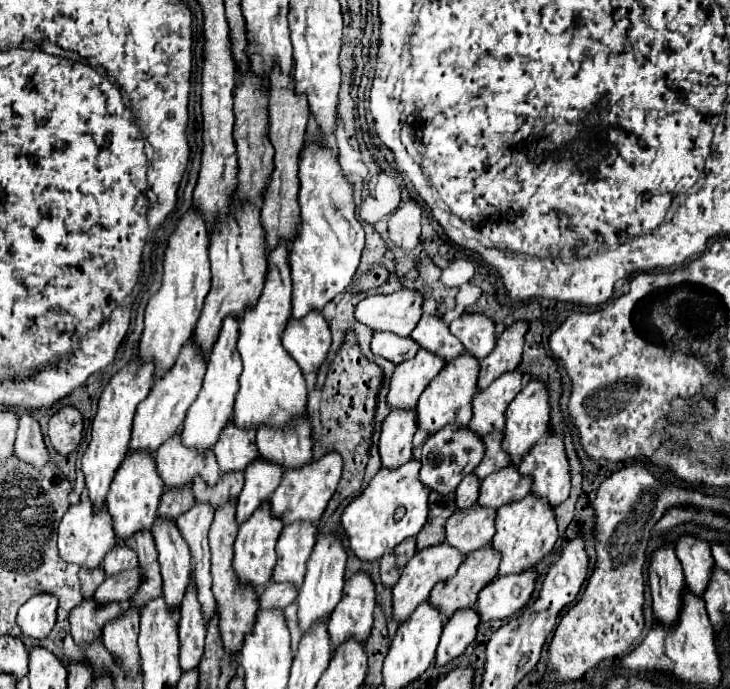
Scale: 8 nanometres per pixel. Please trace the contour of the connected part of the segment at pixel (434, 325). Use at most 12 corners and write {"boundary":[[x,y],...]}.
{"boundary":[[421,316],[411,338],[423,348],[455,360],[463,344],[439,316]]}

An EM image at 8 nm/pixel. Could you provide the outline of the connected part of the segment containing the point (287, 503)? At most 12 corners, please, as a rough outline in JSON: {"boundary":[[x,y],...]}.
{"boundary":[[331,452],[283,472],[271,498],[283,526],[315,522],[343,468]]}

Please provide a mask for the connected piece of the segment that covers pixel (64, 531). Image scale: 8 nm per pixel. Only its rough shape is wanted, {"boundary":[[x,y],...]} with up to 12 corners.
{"boundary":[[93,504],[71,506],[59,524],[59,556],[89,572],[117,540]]}

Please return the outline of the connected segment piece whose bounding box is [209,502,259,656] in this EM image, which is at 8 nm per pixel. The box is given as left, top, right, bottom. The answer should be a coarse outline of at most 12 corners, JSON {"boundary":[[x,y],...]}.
{"boundary":[[235,502],[209,528],[213,594],[227,656],[253,630],[259,594],[233,574]]}

